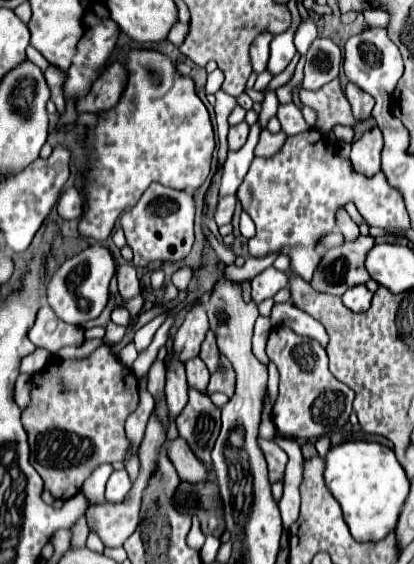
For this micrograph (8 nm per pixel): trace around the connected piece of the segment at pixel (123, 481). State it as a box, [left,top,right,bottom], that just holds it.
[106,470,130,502]

